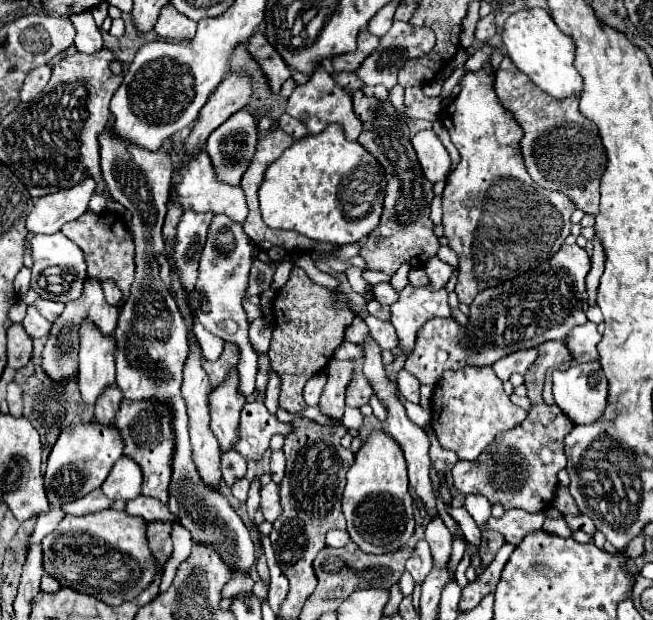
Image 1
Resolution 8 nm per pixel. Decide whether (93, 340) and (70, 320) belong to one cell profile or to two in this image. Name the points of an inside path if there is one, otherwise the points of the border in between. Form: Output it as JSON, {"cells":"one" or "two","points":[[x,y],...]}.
{"cells":"two","points":[[77,379],[77,373],[79,370],[80,349],[79,331],[81,325],[85,322],[89,322],[95,325],[95,327],[104,336],[113,335]]}

